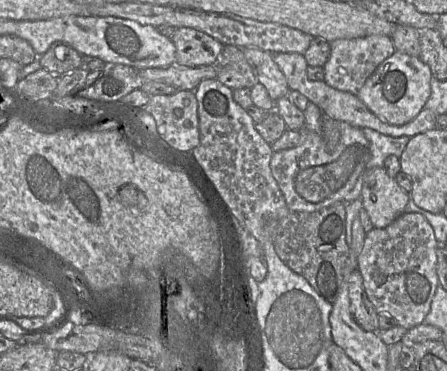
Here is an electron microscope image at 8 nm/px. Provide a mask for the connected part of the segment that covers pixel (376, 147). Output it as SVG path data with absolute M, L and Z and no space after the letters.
M364 127L362 130L369 141L370 148L370 159L365 170L383 167L384 161L389 155L395 155L400 158L411 138L408 136L388 136L369 127Z

